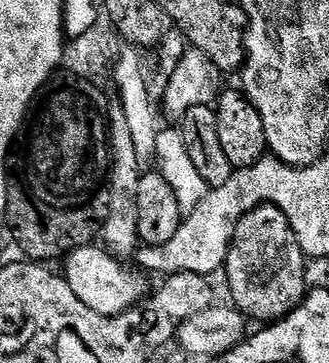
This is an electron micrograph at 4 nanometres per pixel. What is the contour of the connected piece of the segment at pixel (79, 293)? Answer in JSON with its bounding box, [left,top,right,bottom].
[64,244,151,318]

